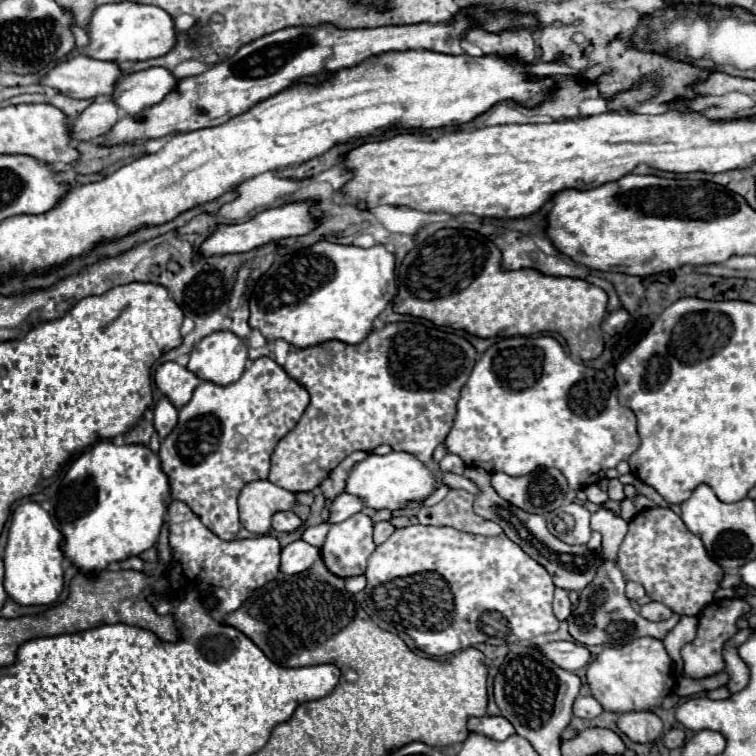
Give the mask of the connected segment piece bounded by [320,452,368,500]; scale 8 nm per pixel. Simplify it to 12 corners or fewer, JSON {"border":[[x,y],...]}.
{"border":[[352,452],[320,482],[322,494],[334,500],[344,492],[350,468],[368,456]]}

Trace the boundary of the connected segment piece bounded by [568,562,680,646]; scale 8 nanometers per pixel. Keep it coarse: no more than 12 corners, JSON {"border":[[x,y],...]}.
{"border":[[616,562],[580,592],[570,634],[580,644],[662,640],[680,620],[650,622],[624,596]]}

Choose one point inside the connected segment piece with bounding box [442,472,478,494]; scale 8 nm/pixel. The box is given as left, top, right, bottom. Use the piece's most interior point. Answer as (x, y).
(451, 480)

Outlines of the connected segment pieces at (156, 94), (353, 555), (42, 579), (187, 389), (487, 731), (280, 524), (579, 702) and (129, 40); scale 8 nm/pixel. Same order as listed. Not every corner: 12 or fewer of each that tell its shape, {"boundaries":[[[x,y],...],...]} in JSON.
{"boundaries":[[[166,68],[122,76],[110,98],[126,114],[176,88]],[[358,512],[332,524],[322,560],[358,576],[374,552],[372,520]],[[42,504],[14,508],[4,588],[46,606],[64,588],[62,540]],[[164,362],[156,386],[174,406],[184,406],[200,378],[186,366]],[[504,716],[468,720],[468,730],[506,740],[516,730]],[[282,510],[272,516],[272,530],[294,532],[302,520],[294,510]],[[578,696],[572,714],[596,718],[602,706],[592,696]],[[158,6],[92,12],[86,56],[122,64],[164,56],[174,20]]]}

